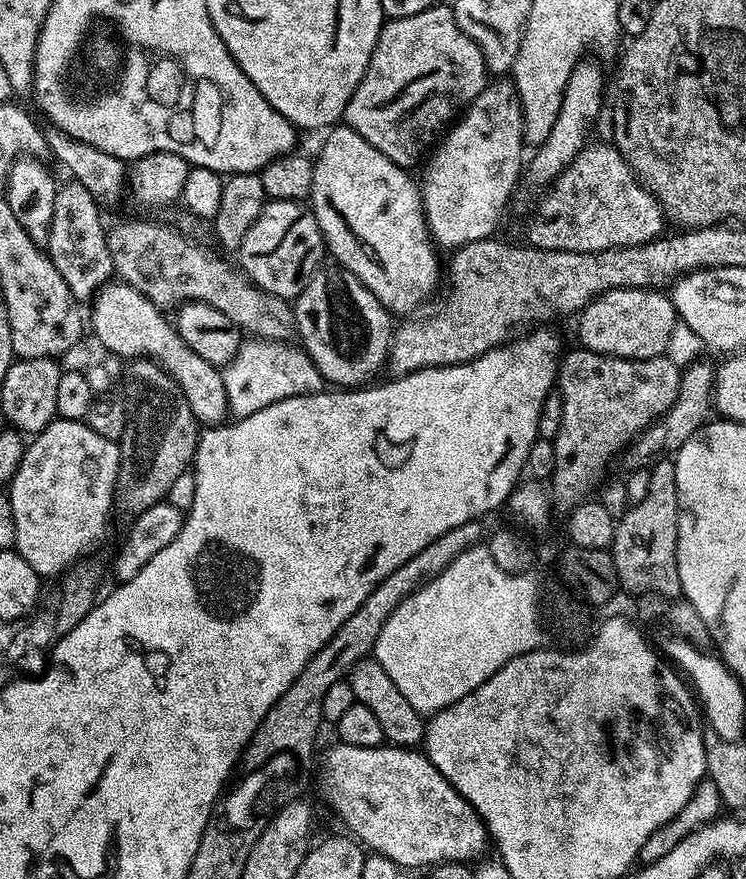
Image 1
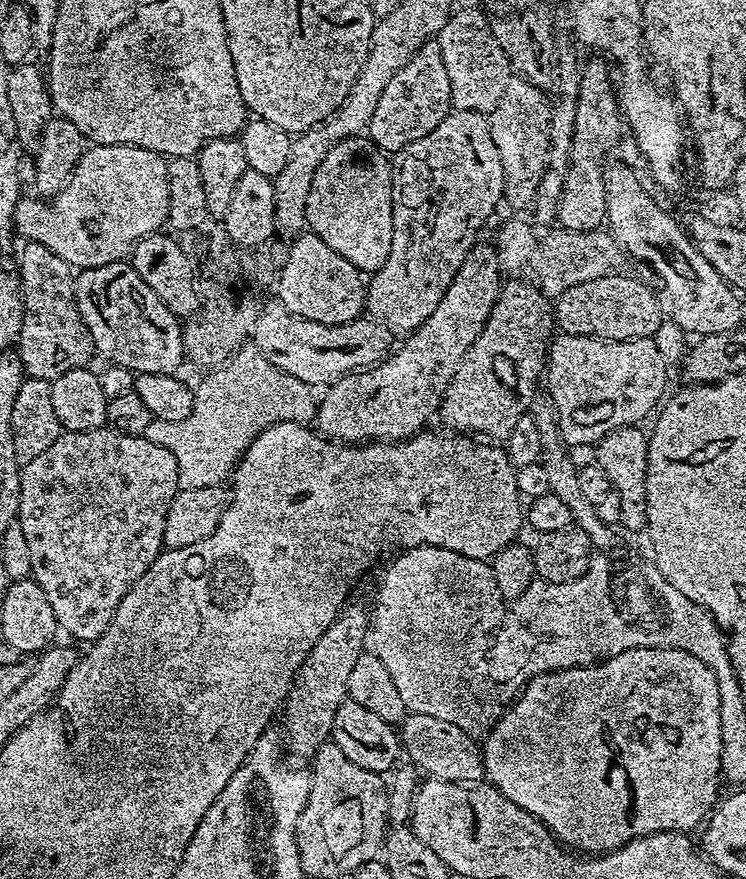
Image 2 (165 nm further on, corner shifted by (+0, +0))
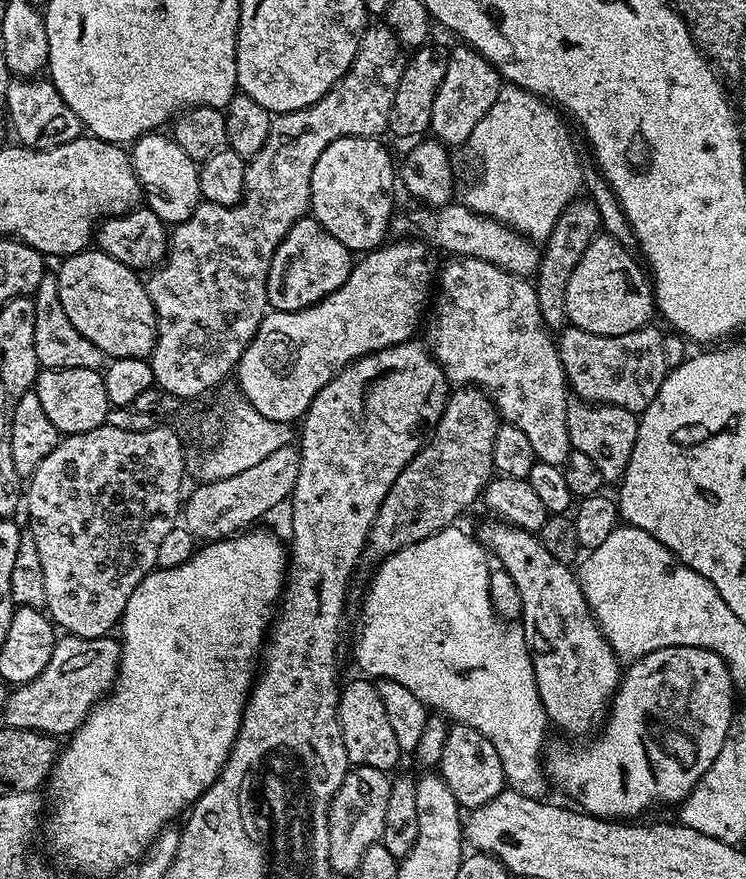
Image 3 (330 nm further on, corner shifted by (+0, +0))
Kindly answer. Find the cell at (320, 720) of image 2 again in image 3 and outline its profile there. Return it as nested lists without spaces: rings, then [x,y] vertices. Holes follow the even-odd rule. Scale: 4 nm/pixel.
[[[460,386],[444,401],[444,409],[434,425],[420,452],[394,478],[394,486],[382,498],[382,506],[368,531],[368,542],[364,546],[363,559],[379,562],[392,556],[411,544],[422,542],[428,536],[438,534],[444,528],[453,527],[456,520],[472,503],[481,499],[482,493],[493,479],[494,438],[498,427],[498,413],[495,404],[488,398],[487,391],[475,386]]]

